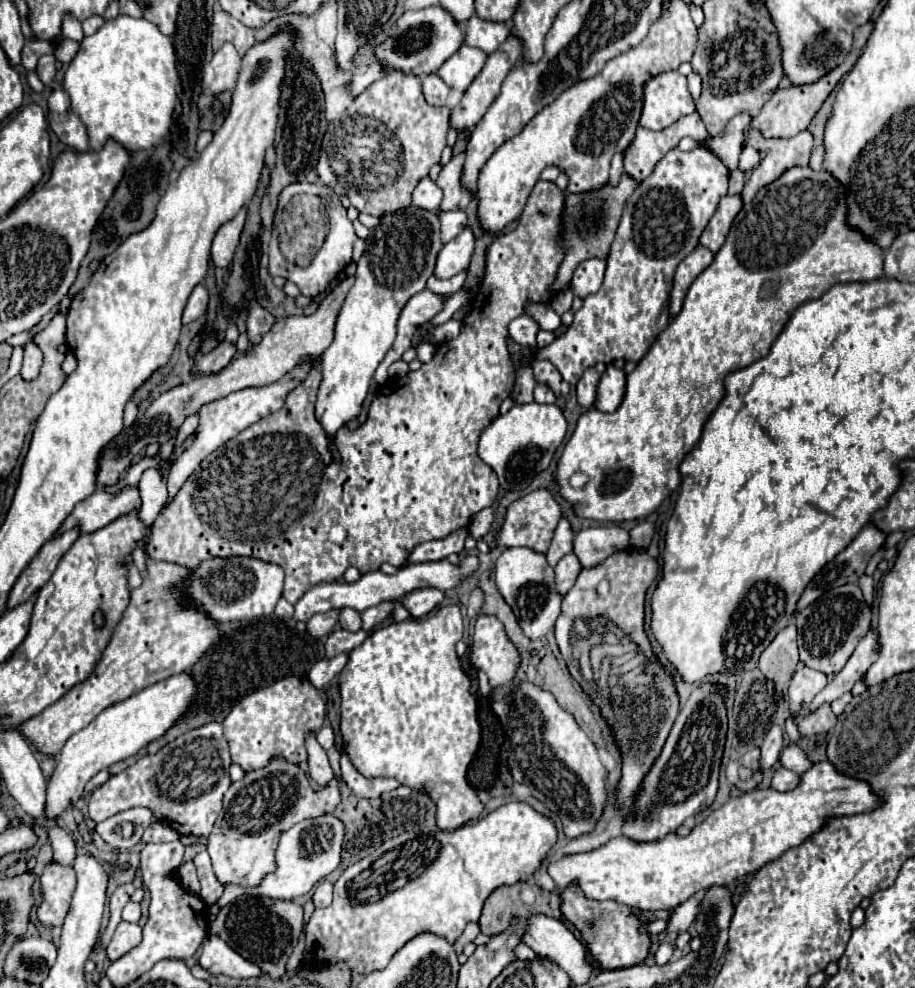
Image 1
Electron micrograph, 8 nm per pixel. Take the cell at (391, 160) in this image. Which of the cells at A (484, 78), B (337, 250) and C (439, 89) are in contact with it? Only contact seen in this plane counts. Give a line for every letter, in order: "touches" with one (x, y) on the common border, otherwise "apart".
A: touches (449, 116)
B: touches (329, 188)
C: touches (425, 99)

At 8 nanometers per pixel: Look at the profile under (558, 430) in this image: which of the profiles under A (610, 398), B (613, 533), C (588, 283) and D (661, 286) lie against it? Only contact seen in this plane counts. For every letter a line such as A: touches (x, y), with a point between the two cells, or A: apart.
A: apart
B: apart
C: apart
D: touches (524, 404)

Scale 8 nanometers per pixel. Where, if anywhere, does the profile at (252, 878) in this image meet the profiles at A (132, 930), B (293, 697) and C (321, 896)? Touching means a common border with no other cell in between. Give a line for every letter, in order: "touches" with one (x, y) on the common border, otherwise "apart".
A: apart
B: touches (271, 757)
C: apart

